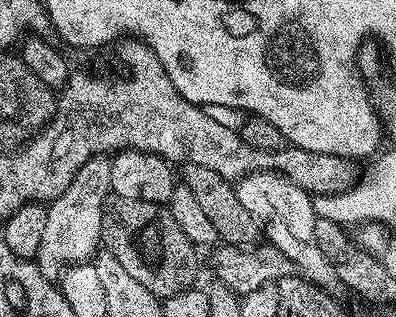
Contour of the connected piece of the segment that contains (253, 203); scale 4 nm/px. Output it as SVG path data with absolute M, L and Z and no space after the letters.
M262 170L260 174L246 174L238 179L235 186L237 200L245 207L245 212L261 227L261 234L270 245L276 246L285 257L295 265L296 271L308 282L331 292L340 285L333 264L325 260L325 254L317 245L317 236L313 236L313 224L316 214L312 195L303 190L293 180L273 170Z

